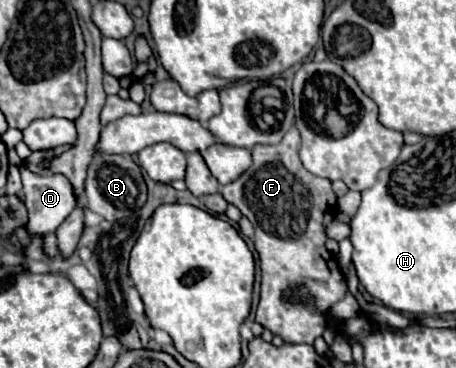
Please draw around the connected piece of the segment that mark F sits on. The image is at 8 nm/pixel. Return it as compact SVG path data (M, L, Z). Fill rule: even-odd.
M292 126L280 144L276 146L254 146L252 148L252 166L232 184L222 186L222 196L226 202L234 204L254 226L254 246L260 256L260 270L262 270L262 290L260 290L260 304L256 310L256 322L262 328L268 328L274 336L280 336L286 344L314 344L318 336L324 332L324 314L332 304L344 298L348 286L340 266L336 264L334 254L330 254L324 246L326 242L326 222L334 218L336 212L336 194L332 192L332 184L326 178L312 176L298 158L300 150L300 132ZM288 286L302 286L302 294L308 298L302 304L288 306L282 300L282 292Z

